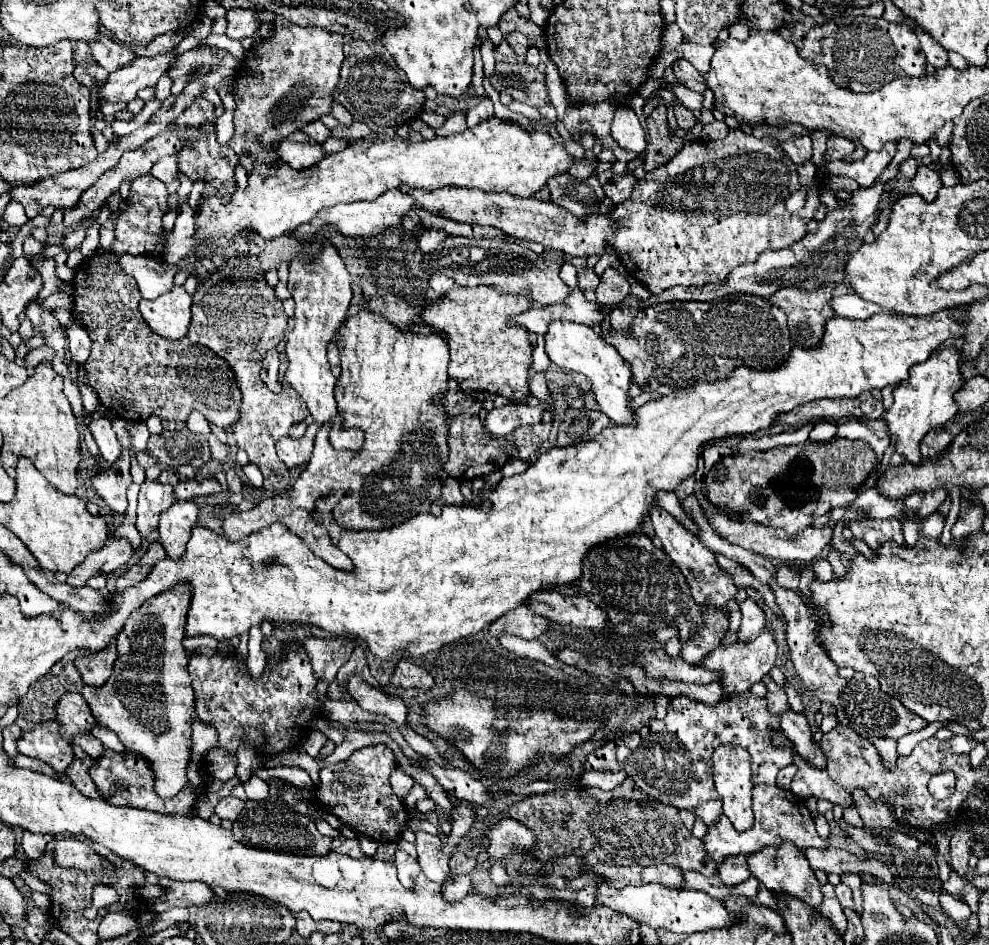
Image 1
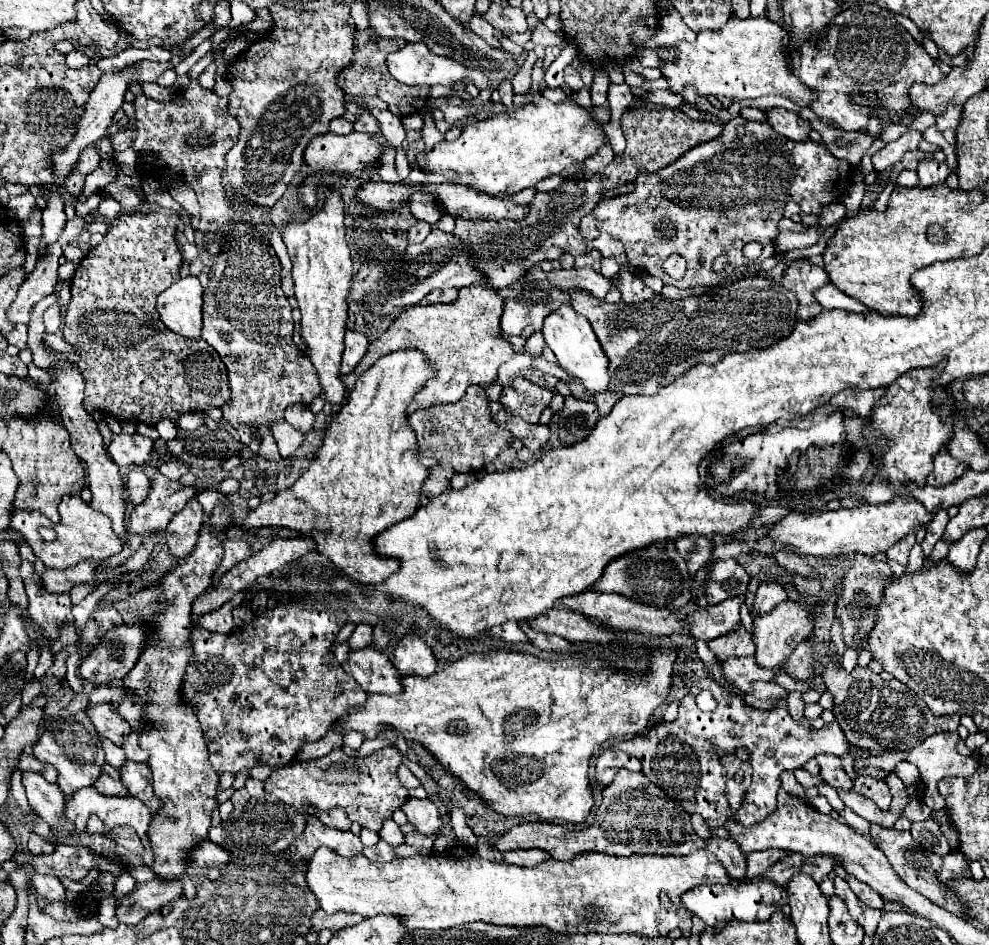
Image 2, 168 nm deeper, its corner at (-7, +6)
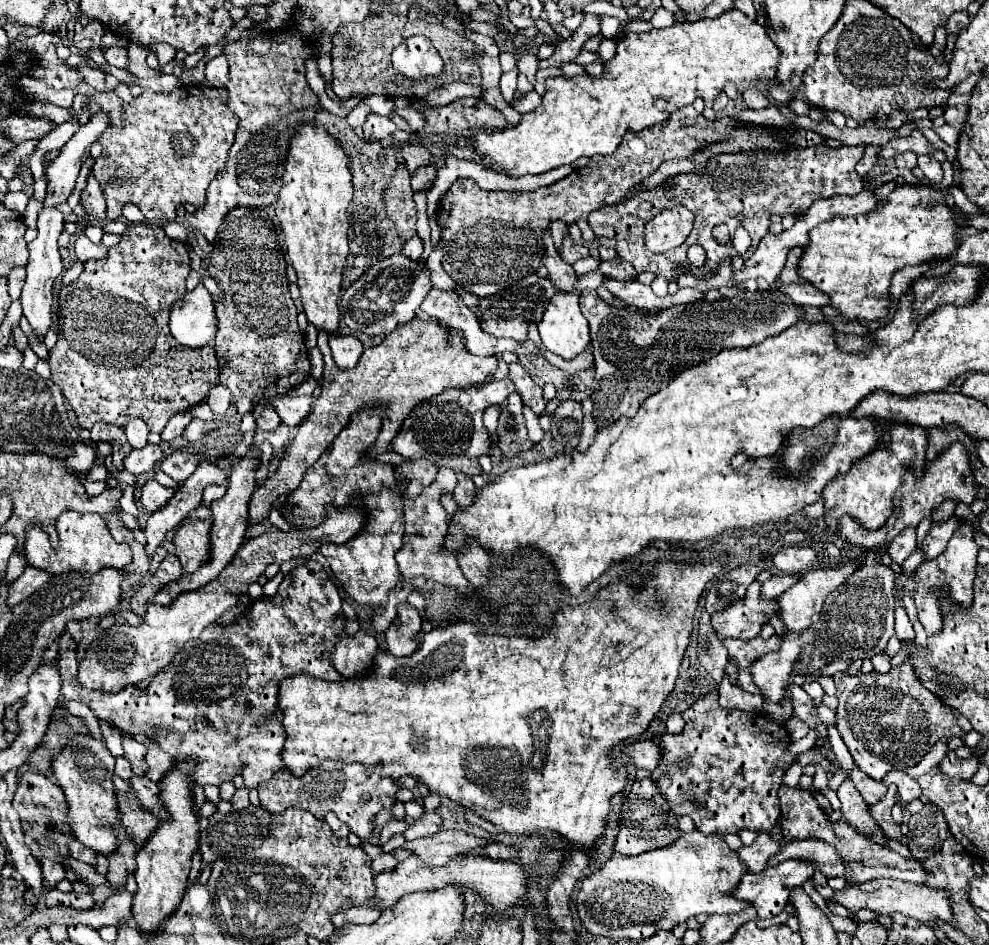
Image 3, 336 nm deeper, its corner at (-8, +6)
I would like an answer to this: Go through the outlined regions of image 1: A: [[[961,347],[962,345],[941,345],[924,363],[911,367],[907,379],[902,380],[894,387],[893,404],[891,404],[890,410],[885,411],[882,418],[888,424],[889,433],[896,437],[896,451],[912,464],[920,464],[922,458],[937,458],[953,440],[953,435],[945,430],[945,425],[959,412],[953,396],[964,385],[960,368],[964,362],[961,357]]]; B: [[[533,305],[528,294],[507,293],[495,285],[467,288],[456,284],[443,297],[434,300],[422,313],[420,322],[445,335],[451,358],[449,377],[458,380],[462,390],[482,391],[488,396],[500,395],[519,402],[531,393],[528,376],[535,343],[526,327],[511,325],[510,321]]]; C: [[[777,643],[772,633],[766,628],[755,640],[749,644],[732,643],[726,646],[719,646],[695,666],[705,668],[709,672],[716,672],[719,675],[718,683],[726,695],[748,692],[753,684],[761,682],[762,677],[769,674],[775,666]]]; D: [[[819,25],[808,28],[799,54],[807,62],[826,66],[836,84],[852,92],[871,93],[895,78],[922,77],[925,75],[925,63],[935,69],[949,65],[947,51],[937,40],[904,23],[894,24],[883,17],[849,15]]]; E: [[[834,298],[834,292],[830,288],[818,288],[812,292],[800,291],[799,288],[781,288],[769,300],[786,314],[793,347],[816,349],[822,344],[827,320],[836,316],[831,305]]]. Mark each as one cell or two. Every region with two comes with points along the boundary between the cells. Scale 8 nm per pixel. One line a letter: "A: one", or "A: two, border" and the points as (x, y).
A: two, border (944, 427), (931, 429), (920, 441), (918, 447), (922, 457)
B: one
C: one
D: two, border (917, 31), (917, 40), (926, 62)
E: one

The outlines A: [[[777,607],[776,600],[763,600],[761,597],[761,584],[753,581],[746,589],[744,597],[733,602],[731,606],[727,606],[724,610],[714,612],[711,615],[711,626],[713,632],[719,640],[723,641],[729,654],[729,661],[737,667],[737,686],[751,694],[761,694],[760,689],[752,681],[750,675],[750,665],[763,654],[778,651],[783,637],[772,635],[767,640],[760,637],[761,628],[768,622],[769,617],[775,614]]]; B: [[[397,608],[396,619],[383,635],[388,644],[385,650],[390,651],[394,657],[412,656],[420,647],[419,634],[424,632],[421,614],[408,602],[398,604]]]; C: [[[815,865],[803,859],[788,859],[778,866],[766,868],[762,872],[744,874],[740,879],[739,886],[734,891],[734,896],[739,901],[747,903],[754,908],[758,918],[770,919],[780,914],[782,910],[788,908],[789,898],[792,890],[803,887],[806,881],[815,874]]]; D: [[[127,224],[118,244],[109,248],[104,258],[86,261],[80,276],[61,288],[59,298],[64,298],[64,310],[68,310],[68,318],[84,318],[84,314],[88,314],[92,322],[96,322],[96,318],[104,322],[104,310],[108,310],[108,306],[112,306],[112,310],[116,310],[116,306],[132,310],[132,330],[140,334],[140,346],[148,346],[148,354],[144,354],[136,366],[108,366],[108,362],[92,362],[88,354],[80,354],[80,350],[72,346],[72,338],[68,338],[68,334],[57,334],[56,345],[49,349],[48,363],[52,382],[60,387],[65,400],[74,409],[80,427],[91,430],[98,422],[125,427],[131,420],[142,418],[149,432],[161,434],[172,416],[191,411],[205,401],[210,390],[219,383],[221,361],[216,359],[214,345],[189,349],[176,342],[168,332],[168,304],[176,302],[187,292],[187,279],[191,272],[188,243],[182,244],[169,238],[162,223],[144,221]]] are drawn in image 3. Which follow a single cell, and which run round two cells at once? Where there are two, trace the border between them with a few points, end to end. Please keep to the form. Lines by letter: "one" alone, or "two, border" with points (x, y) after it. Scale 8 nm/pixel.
A: two, border (759, 635), (749, 639), (726, 638), (722, 640)
B: one
C: one
D: one

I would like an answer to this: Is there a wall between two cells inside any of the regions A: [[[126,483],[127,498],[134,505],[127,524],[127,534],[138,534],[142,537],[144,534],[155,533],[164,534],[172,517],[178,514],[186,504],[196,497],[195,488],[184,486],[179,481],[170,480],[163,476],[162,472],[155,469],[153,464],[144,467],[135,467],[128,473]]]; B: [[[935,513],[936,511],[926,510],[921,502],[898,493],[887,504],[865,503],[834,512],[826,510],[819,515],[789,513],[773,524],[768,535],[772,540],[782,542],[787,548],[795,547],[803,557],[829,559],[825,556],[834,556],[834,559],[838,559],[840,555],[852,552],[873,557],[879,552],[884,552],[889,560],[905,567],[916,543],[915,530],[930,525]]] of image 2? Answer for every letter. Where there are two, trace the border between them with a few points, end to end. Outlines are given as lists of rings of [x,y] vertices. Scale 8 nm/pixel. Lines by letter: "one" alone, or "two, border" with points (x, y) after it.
A: two, border (142, 467), (142, 471), (149, 480), (149, 492), (145, 498), (134, 506)
B: two, border (913, 533), (909, 532), (884, 552)

